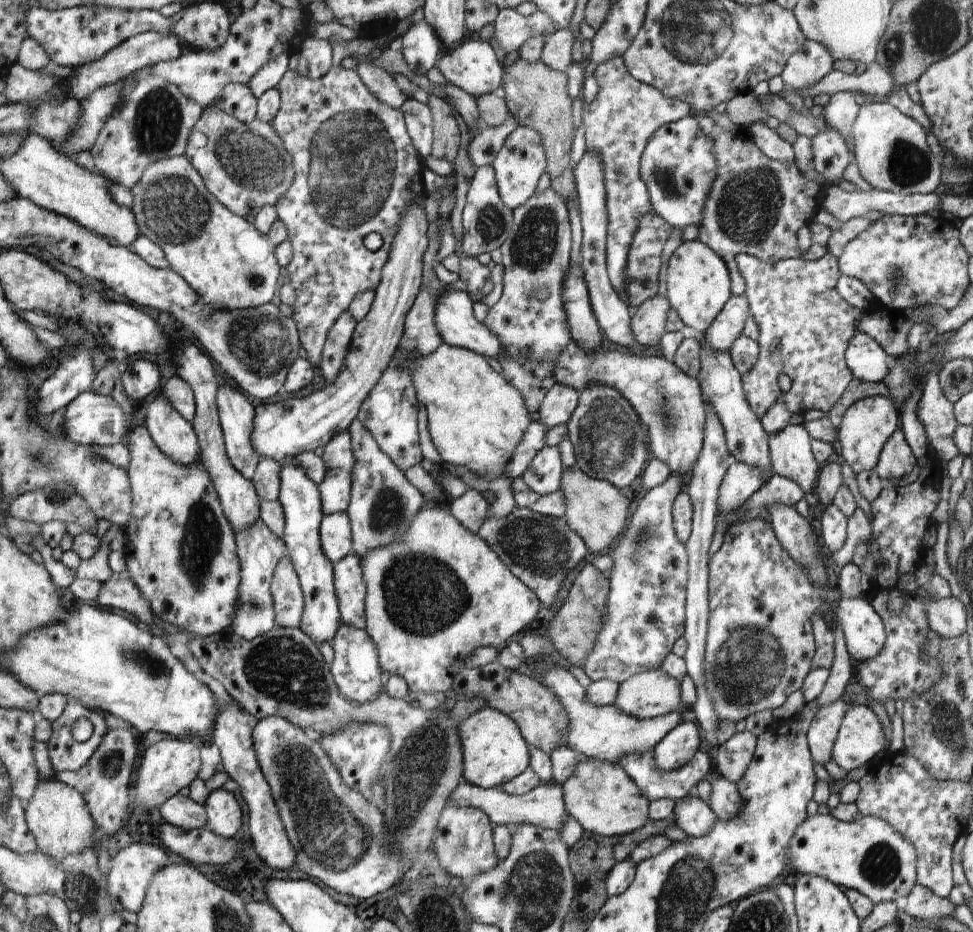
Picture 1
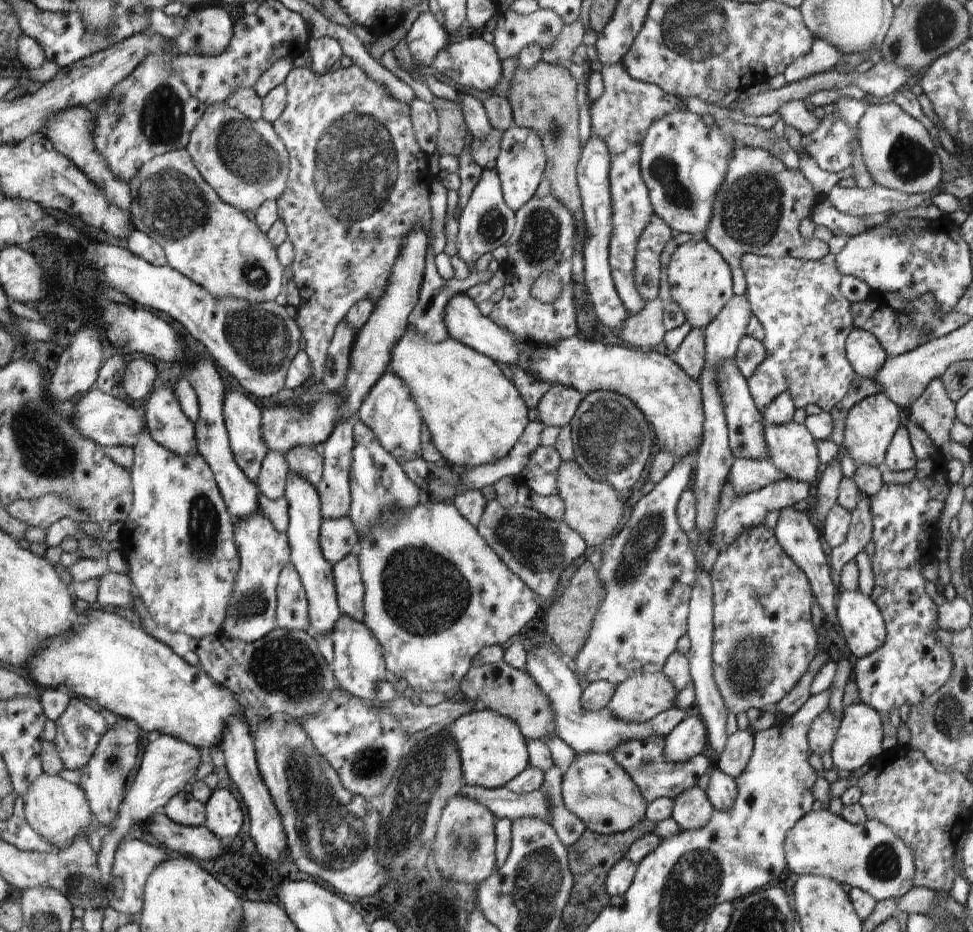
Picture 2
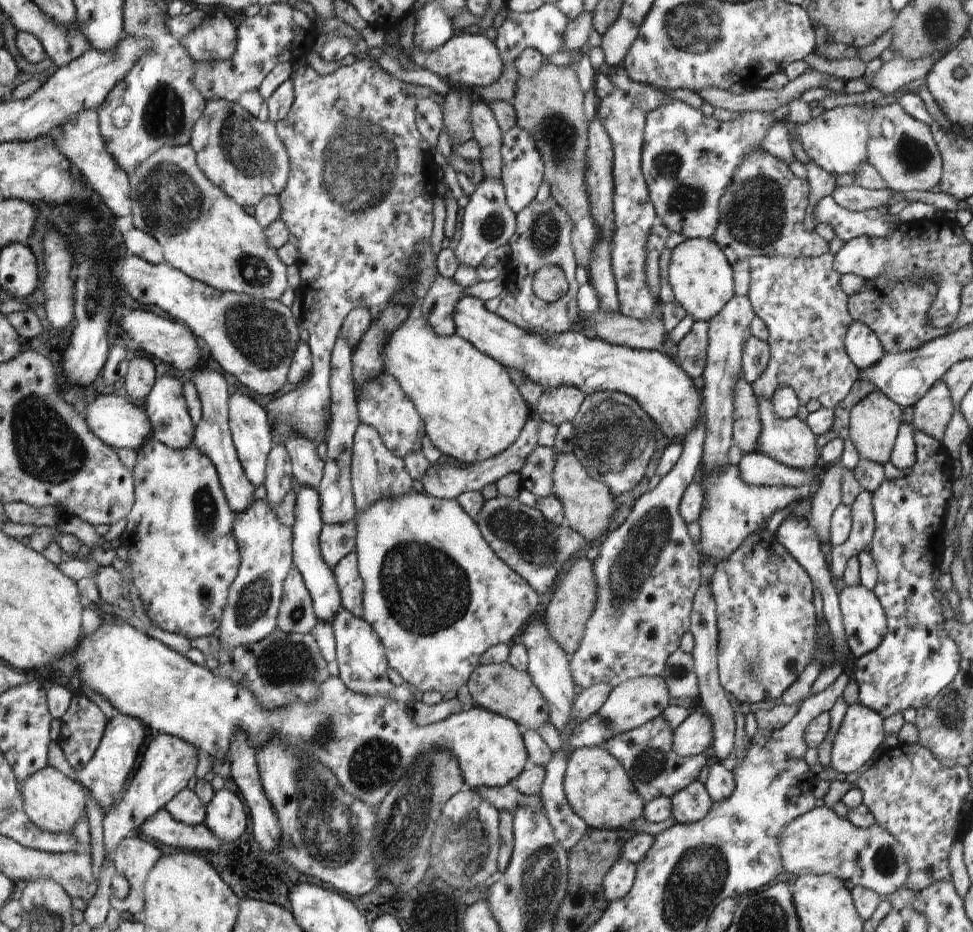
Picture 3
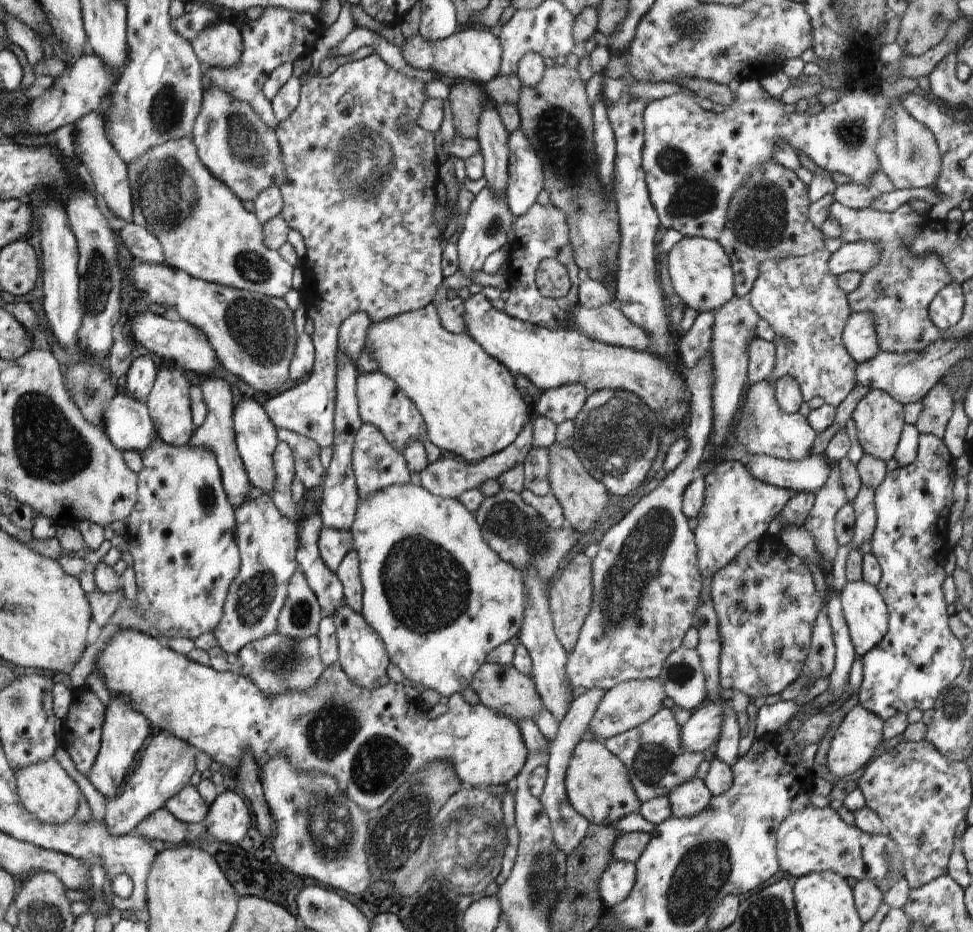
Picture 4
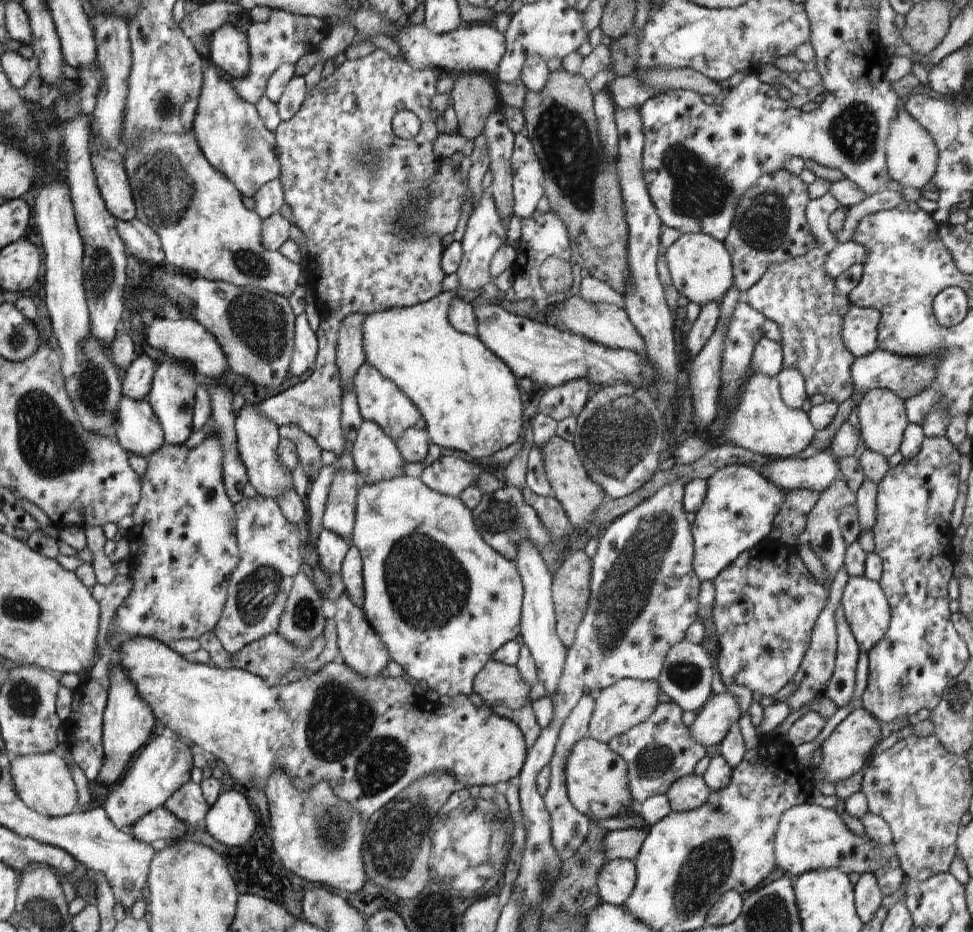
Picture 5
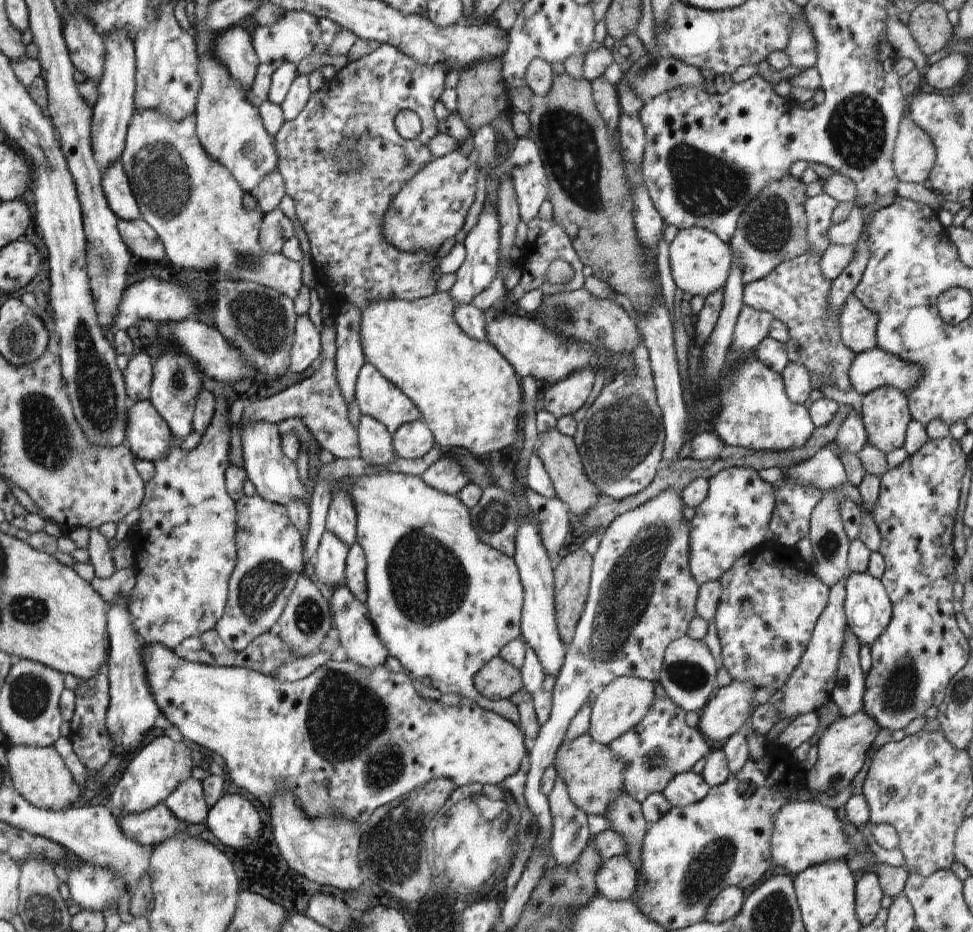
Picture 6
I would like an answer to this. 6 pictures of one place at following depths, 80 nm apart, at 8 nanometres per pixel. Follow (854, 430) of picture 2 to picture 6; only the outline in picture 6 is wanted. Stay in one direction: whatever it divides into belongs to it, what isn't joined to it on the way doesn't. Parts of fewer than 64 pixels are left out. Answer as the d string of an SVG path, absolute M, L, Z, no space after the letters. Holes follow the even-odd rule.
M891 386L878 387L862 396L861 417L866 429L867 441L886 454L903 446L908 423L912 420L907 396Z

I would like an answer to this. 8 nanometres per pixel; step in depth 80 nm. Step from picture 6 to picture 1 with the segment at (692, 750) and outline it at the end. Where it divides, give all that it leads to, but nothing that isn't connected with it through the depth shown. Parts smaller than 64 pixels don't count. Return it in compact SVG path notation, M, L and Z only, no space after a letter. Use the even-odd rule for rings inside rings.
M650 749L647 753L643 753L642 755L622 757L617 762L649 801L674 799L678 802L678 800L686 798L688 791L692 787L696 787L697 784L704 779L704 776L708 774L708 770L711 769L711 761L708 759L708 755L702 750L696 751L693 759L687 765L668 772L661 771L659 767L655 766L653 749Z

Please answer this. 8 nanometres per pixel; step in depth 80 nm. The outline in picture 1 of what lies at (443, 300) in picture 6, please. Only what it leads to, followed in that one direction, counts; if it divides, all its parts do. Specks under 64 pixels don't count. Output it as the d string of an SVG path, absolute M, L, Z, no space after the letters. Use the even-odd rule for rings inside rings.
M442 343L431 355L414 361L400 361L397 356L390 364L392 367L404 367L411 372L414 384L417 386L418 400L427 412L427 425L432 442L440 453L443 462L454 466L466 466L470 472L490 480L504 477L509 461L512 460L518 446L524 440L524 434L529 428L527 404L522 400L520 391L514 388L504 376L488 365L482 355L470 349L458 348Z

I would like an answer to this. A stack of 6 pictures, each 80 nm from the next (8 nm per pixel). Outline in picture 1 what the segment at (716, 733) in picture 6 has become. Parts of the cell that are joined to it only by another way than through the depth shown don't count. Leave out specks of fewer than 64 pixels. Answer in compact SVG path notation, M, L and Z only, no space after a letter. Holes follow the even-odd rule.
M682 721L653 748L655 766L668 772L687 765L699 750L700 742L696 724Z

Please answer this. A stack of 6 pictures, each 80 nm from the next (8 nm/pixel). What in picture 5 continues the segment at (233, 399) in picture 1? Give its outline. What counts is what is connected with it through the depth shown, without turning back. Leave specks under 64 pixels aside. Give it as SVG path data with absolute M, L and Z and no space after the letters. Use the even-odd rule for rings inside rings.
M248 402L235 417L235 431L237 434L237 449L240 460L244 463L250 484L254 486L258 495L275 499L286 489L292 489L292 473L289 473L278 460L277 448L281 438L279 426L263 415L254 402Z

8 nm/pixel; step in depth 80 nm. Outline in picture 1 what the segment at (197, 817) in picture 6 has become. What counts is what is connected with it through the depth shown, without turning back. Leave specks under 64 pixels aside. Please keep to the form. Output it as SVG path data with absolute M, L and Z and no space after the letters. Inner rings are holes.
M178 793L161 804L160 814L169 825L187 831L204 829L208 824L205 805L193 801L188 794Z

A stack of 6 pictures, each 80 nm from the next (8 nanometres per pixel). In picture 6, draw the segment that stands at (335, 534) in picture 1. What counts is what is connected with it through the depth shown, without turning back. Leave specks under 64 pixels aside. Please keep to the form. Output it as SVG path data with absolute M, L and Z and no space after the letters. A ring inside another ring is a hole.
M324 531L322 534L309 571L327 591L344 581L349 547L333 532Z

